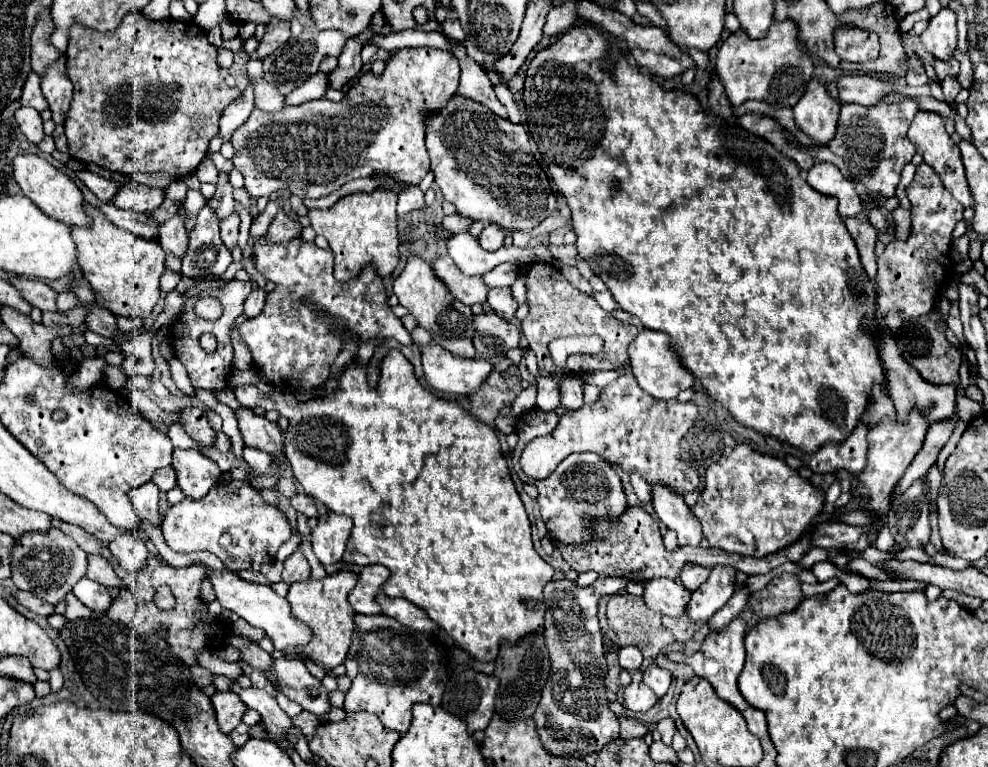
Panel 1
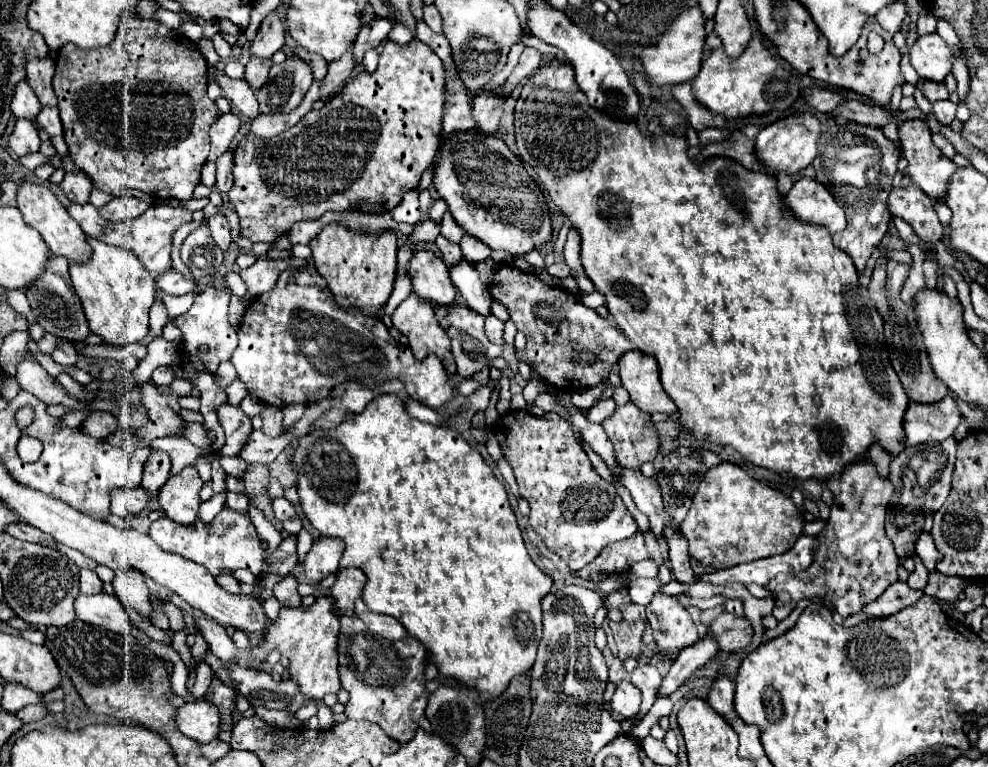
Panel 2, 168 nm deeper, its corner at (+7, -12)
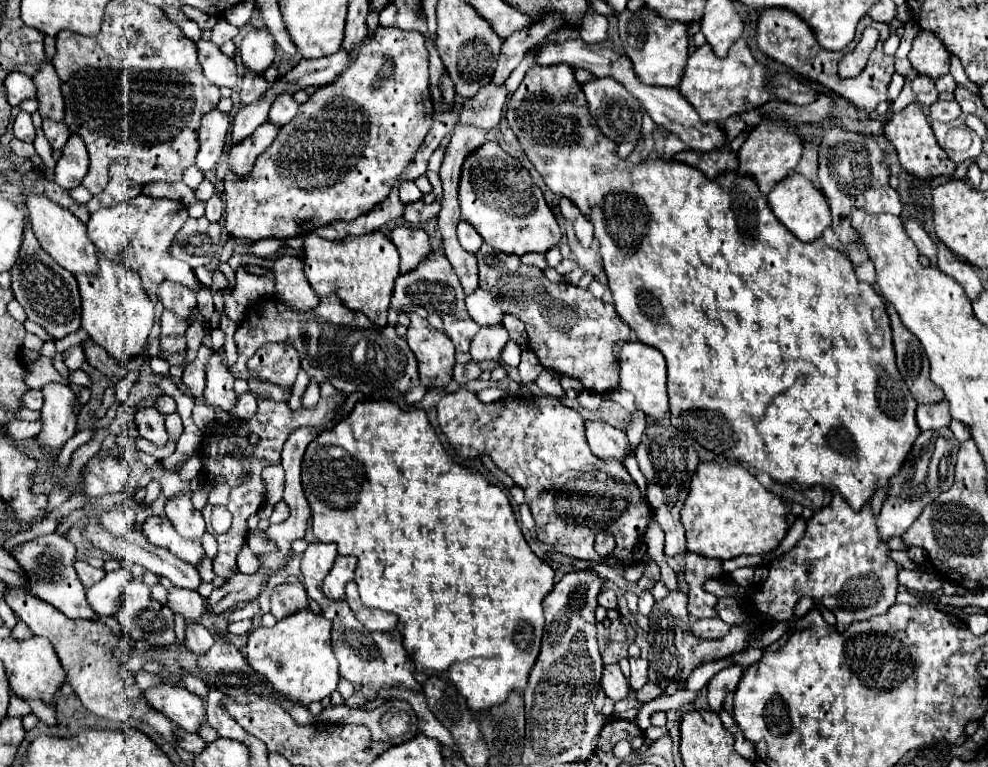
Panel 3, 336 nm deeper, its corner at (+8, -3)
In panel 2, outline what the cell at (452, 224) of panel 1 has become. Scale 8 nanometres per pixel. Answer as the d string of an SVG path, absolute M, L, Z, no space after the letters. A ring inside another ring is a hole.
M424 220L414 226L410 238L412 238L412 242L434 242L438 234L440 234L440 224L436 224L432 220Z

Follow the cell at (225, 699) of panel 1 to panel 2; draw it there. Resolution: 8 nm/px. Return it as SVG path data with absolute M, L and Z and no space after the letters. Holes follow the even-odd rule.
M208 700L186 702L176 708L176 724L184 736L196 740L198 744L208 744L220 732L220 712L216 712L216 706L208 704Z

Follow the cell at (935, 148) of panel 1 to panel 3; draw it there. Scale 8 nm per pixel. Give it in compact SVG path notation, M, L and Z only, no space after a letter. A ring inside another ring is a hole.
M911 103L907 105L903 111L895 113L887 123L885 123L885 135L887 139L895 145L895 151L899 155L899 163L901 167L911 173L913 177L919 177L923 181L929 181L933 177L951 177L955 173L955 163L949 159L949 155L939 147L931 127L929 127L929 121L921 109L919 103Z

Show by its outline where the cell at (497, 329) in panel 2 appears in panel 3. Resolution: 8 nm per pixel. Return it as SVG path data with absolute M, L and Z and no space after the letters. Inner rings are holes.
M503 323L481 327L475 339L471 341L471 357L473 361L489 361L489 359L499 359L503 345L509 341L509 333Z

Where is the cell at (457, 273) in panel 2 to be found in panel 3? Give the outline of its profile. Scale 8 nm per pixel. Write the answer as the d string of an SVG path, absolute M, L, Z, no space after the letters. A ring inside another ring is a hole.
M477 289L471 295L465 297L467 303L467 311L471 315L471 319L475 319L479 325L491 325L491 323L499 323L503 319L503 309L497 303L497 297L491 295L491 291L487 289Z

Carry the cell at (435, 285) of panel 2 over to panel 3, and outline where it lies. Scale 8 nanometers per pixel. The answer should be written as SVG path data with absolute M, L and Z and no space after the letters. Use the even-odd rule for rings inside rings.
M395 227L391 231L391 241L401 255L401 275L417 269L433 251L429 235L417 227Z

